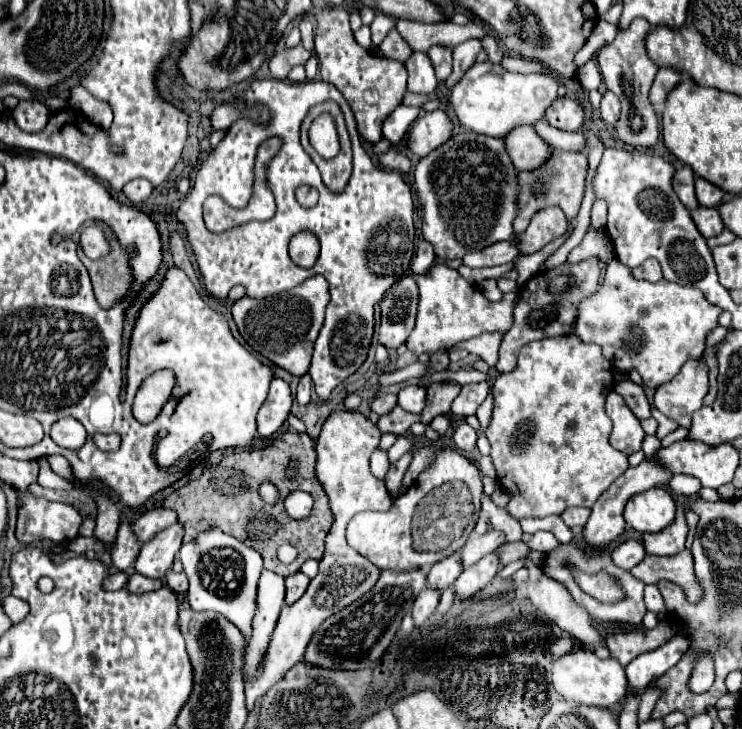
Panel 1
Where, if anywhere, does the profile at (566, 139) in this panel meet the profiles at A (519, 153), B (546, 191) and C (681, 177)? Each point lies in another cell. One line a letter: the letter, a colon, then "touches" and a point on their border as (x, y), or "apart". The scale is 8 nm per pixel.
A: touches (544, 139)
B: touches (571, 151)
C: apart

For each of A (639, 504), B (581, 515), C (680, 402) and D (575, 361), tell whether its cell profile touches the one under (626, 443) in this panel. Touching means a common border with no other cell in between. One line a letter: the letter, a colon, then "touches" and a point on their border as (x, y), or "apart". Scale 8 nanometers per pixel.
A: apart
B: apart
C: apart
D: touches (611, 426)

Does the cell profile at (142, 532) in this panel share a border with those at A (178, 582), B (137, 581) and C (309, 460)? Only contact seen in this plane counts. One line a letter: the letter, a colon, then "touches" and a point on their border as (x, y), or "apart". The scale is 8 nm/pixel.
A: apart
B: apart
C: touches (172, 510)

